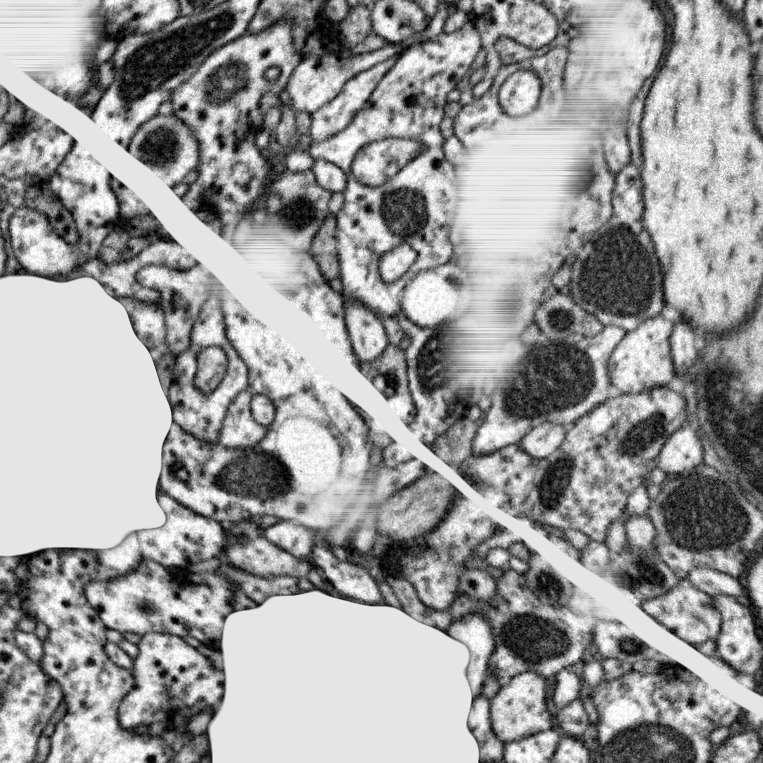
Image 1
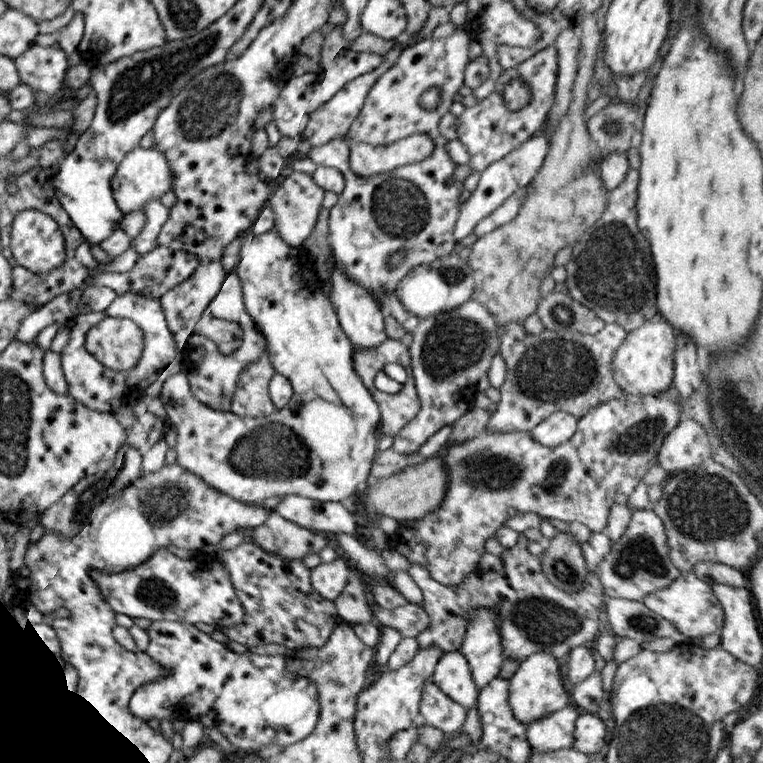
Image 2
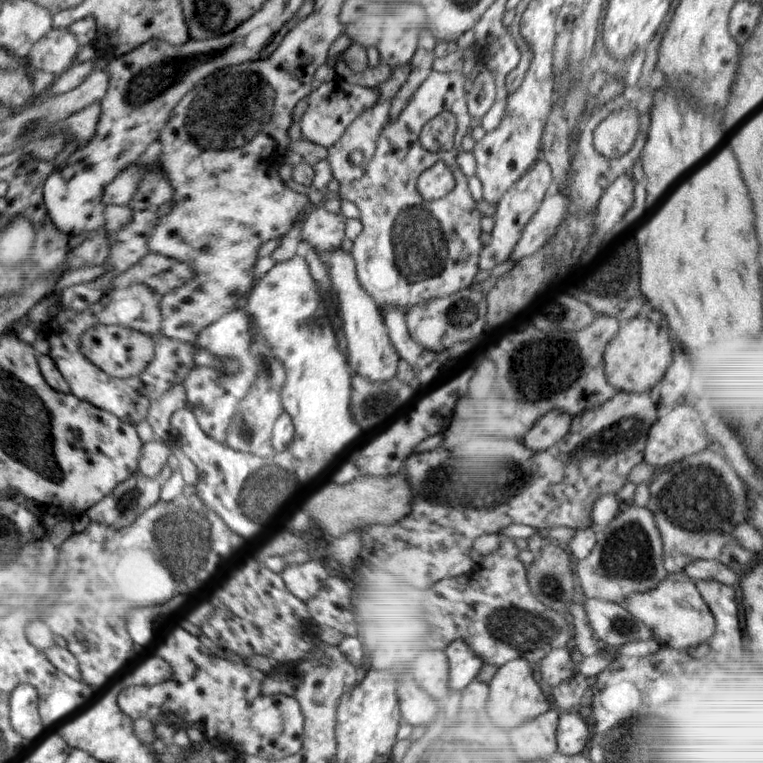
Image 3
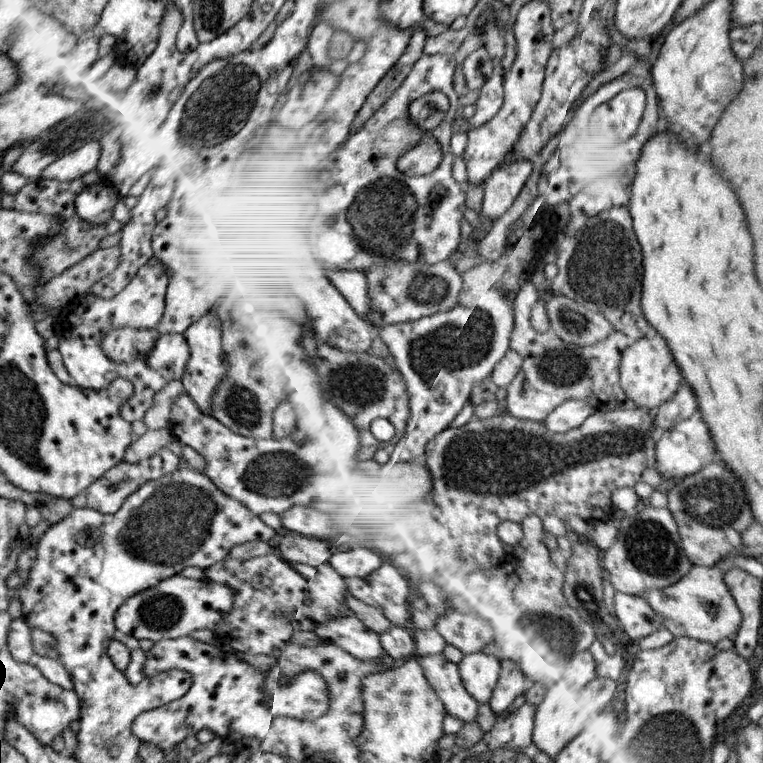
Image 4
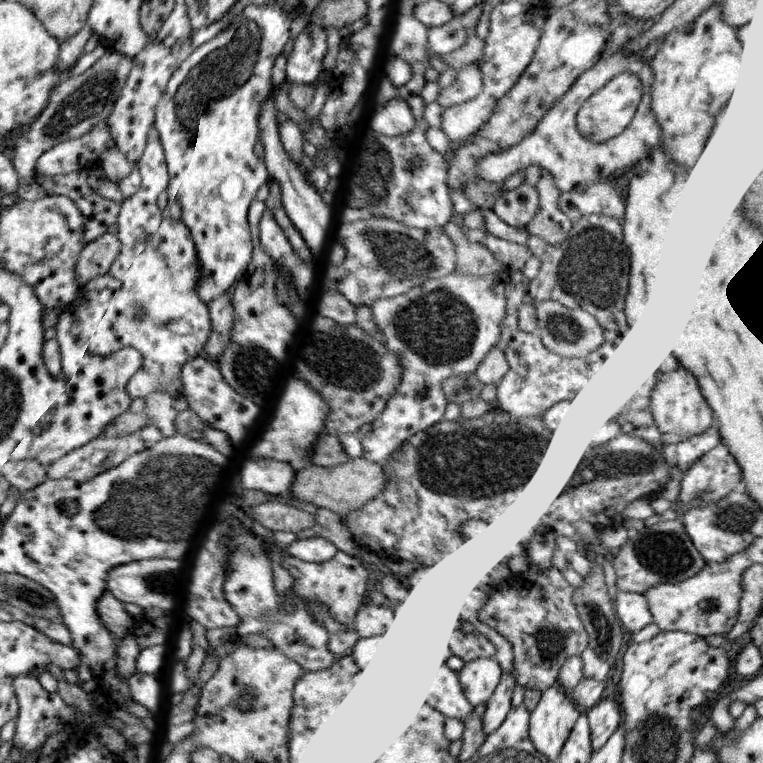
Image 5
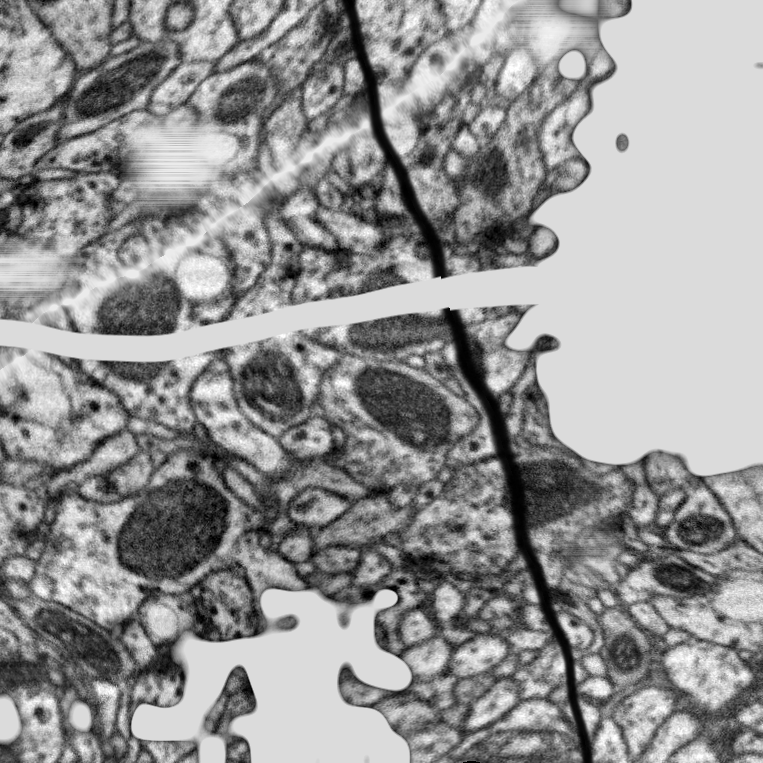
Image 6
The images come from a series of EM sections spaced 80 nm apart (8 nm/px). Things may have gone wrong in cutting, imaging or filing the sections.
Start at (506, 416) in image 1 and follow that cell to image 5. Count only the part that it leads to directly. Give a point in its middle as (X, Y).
(537, 379)

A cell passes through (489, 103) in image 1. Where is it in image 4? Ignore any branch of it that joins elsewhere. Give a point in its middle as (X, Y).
(534, 36)

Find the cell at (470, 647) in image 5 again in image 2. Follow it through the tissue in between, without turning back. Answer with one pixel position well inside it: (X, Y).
(410, 620)

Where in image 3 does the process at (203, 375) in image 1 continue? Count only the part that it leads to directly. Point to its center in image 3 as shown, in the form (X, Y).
(226, 135)

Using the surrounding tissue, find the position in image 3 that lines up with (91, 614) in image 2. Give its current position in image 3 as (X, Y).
(107, 639)

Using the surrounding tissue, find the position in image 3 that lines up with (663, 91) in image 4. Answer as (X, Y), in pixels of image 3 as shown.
(665, 86)

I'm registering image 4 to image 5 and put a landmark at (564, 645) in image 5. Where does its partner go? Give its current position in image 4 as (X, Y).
(565, 641)

